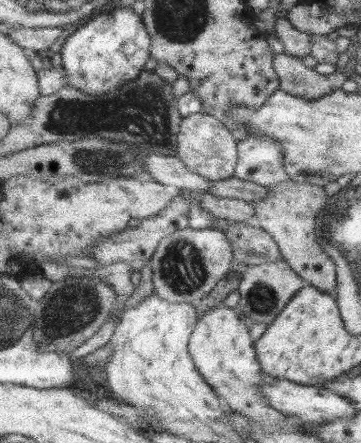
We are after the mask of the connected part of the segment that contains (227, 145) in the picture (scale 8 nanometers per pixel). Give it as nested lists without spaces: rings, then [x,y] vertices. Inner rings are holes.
[[[199,112],[182,119],[177,156],[192,172],[200,174],[209,181],[224,180],[235,176],[239,159],[238,143],[234,132],[230,131],[220,118]]]

